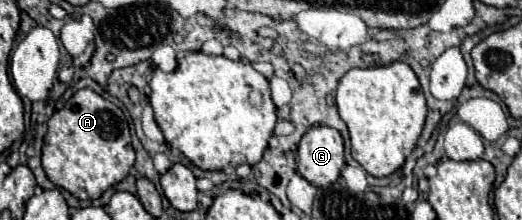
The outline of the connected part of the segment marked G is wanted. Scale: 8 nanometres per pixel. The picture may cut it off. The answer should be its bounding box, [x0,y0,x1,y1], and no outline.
[297,128,343,186]

